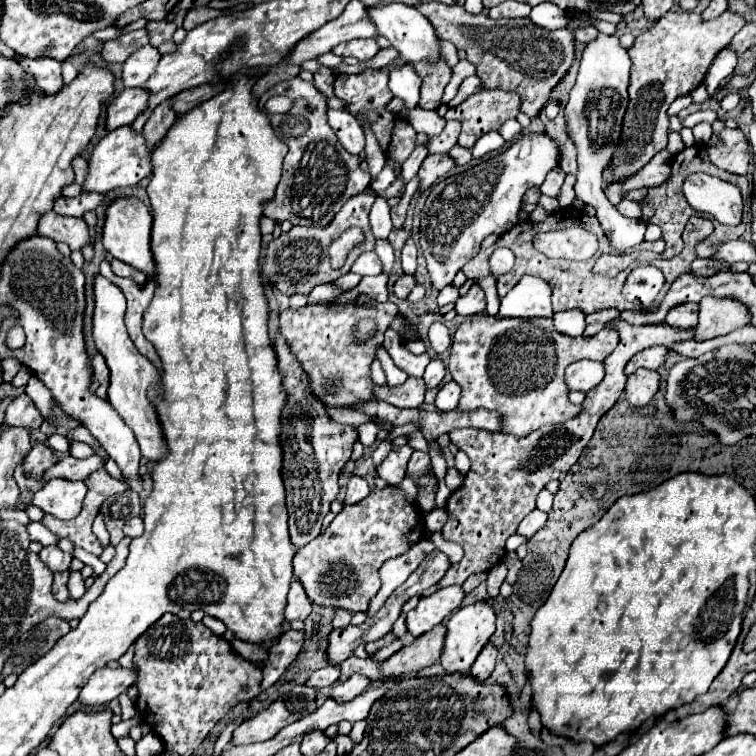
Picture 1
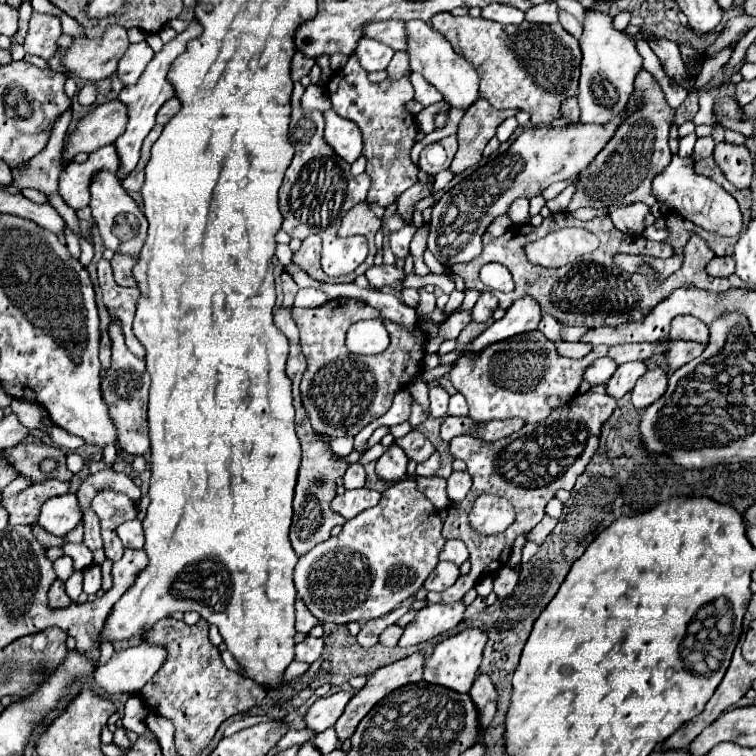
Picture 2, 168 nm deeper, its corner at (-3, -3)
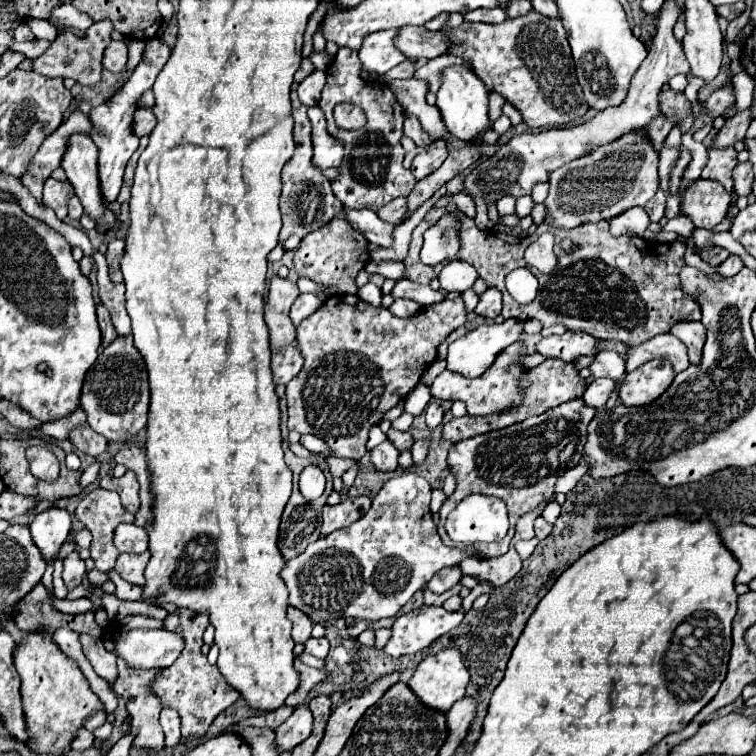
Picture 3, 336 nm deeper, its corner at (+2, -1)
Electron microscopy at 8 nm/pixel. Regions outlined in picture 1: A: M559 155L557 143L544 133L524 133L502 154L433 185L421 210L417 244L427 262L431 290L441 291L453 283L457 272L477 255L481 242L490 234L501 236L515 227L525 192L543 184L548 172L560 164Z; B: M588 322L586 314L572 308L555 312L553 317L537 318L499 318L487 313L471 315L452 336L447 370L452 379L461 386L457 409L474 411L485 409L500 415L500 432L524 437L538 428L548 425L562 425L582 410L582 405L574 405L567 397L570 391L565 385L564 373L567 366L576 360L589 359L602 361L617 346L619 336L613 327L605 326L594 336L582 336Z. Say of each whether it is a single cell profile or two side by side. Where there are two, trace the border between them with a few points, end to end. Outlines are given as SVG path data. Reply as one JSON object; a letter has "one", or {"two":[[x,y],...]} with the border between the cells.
{"A":"one","B":{"two":[[552,317],[554,326],[562,333],[581,335]]}}

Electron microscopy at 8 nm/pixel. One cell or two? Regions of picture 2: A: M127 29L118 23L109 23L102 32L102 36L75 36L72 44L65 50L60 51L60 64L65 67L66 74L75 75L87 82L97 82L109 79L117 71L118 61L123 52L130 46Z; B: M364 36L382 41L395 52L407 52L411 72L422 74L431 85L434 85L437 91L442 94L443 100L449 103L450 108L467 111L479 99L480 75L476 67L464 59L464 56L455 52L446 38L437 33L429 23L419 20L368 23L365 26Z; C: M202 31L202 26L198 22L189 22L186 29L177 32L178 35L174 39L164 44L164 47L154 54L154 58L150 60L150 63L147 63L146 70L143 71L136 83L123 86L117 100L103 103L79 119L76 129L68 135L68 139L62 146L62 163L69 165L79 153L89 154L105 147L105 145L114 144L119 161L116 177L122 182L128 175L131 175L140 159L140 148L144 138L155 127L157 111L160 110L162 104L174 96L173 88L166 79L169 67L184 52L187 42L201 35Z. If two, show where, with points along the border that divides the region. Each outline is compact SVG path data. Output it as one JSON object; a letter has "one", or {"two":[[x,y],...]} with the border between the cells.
{"A":"one","B":{"two":[[405,22],[405,28],[408,33],[407,51]]},"C":{"two":[[117,101],[120,101],[125,106],[126,121],[124,130],[113,143]]}}

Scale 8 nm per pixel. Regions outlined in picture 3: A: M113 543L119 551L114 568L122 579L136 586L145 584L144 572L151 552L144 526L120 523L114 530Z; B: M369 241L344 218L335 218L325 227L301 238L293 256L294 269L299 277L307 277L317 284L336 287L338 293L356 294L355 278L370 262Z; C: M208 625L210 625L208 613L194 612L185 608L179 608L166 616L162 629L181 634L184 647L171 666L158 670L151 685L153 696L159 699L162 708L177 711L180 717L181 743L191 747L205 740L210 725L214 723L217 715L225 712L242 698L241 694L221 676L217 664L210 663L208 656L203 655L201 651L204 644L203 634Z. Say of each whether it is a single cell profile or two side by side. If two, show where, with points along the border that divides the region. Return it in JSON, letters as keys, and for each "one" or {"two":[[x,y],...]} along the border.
{"A":{"two":[[147,550],[138,553],[121,552],[119,554]]},"B":"one","C":"one"}

